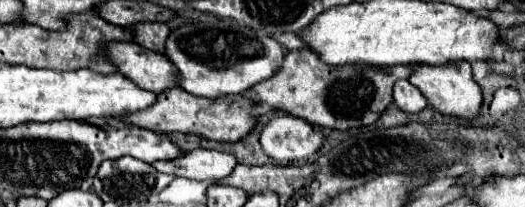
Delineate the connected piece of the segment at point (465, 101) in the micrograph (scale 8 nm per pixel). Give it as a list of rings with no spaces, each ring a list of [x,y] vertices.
[[[450,63],[450,67],[414,67],[414,75],[408,79],[414,87],[422,91],[422,95],[428,99],[428,105],[448,117],[460,117],[460,119],[474,119],[480,113],[482,107],[482,89],[472,77],[470,63]]]

